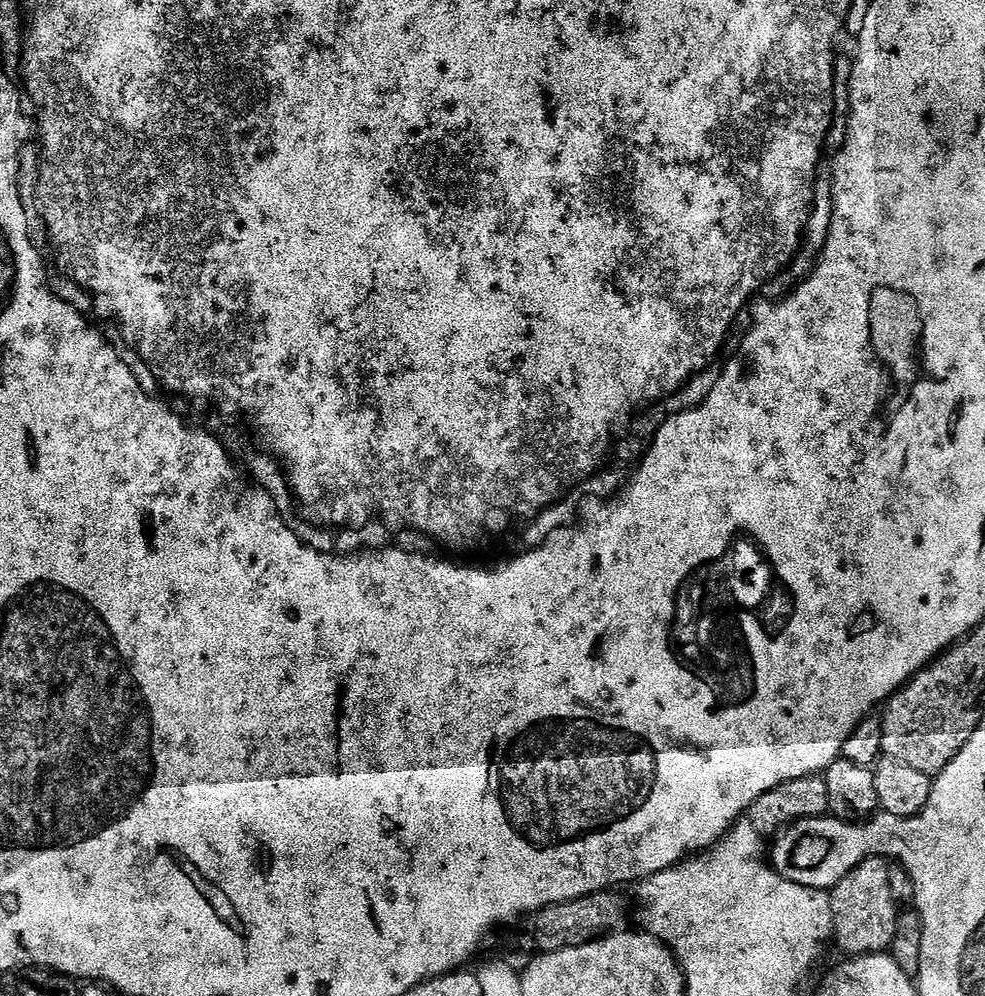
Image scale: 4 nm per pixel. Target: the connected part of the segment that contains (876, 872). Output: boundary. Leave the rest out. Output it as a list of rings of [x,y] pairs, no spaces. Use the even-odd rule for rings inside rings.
[[[880,858],[861,859],[860,865],[831,889],[834,943],[849,952],[849,957],[875,956],[891,949],[898,906],[890,896],[888,867]]]

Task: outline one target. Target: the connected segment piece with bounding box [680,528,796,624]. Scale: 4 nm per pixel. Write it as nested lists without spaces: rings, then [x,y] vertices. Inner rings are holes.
[[[736,528],[732,540],[724,544],[724,552],[716,560],[708,560],[704,568],[696,568],[696,584],[692,584],[692,576],[684,576],[684,588],[680,592],[688,592],[688,608],[696,608],[696,588],[700,588],[700,604],[708,604],[708,616],[700,616],[700,620],[720,620],[720,624],[724,620],[740,620],[740,616],[760,616],[764,624],[796,620],[796,596],[788,588],[788,580],[776,572],[775,562],[758,558],[754,534],[748,528]],[[746,540],[751,542],[742,544]]]

